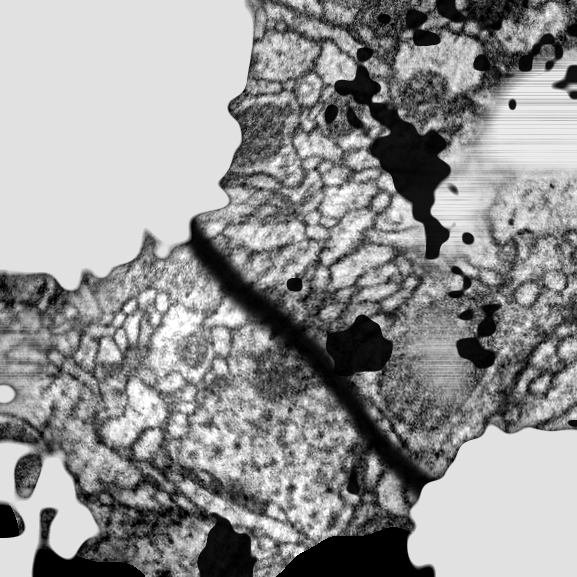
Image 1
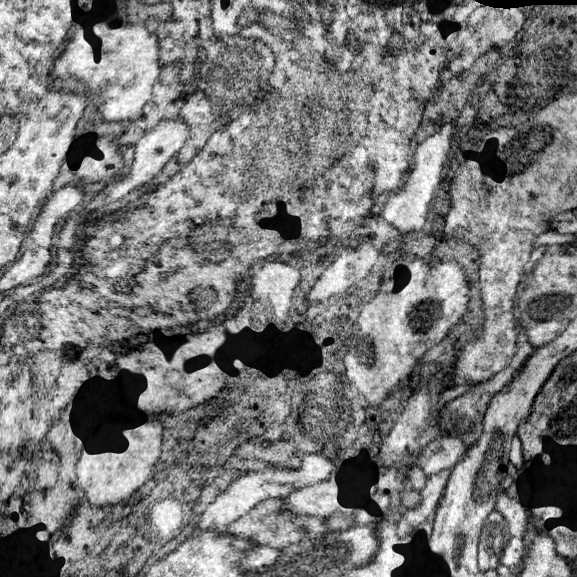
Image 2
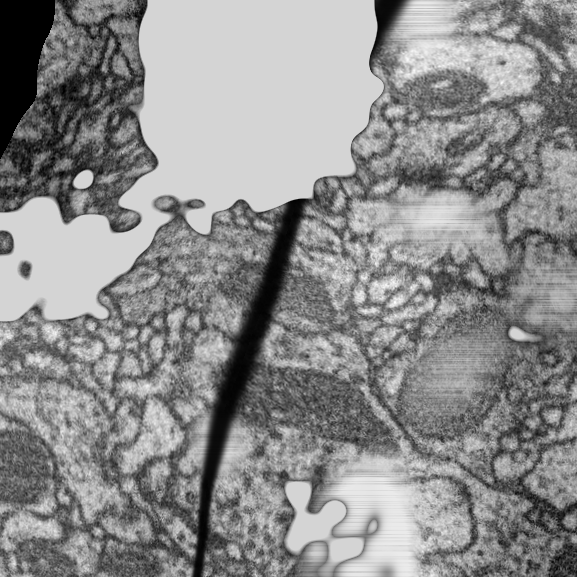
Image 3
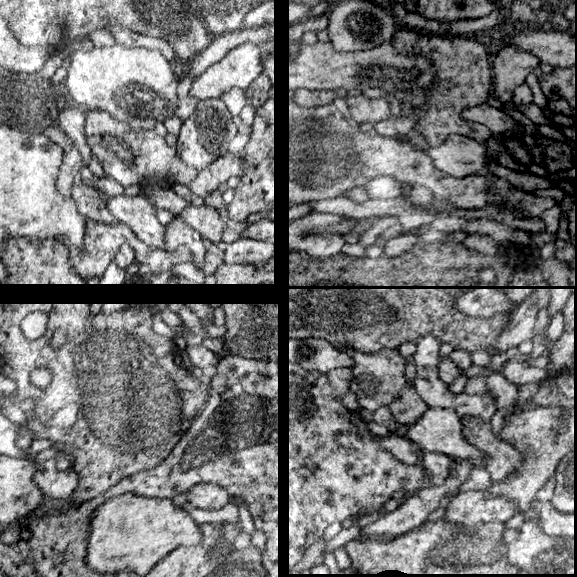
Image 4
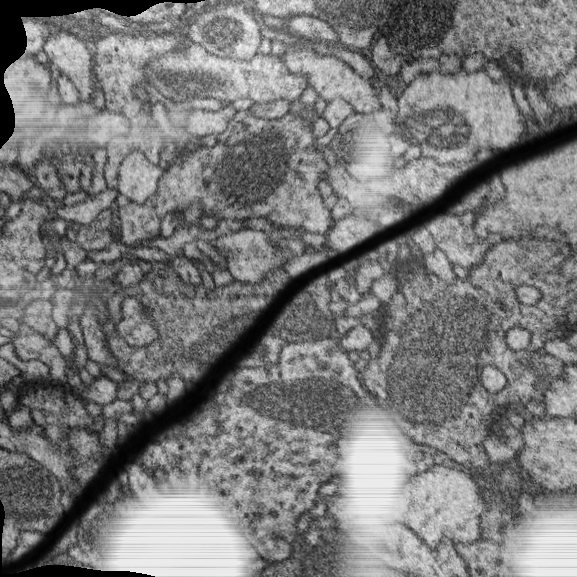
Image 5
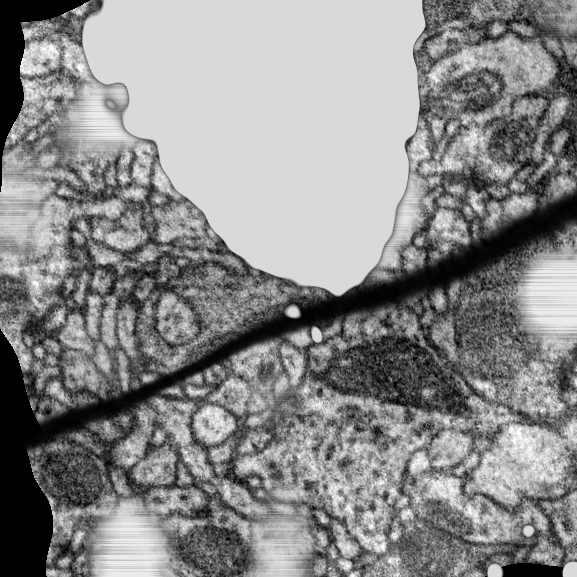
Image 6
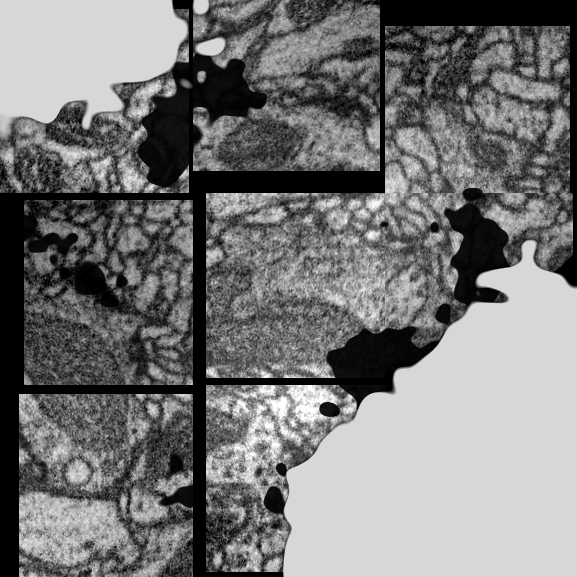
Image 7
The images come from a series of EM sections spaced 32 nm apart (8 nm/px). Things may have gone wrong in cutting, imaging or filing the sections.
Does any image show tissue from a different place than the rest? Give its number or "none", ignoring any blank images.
2

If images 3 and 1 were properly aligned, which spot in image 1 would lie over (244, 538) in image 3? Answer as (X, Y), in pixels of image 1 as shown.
(284, 498)

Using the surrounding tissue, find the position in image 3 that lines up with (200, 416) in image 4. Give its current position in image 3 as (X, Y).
(380, 400)

